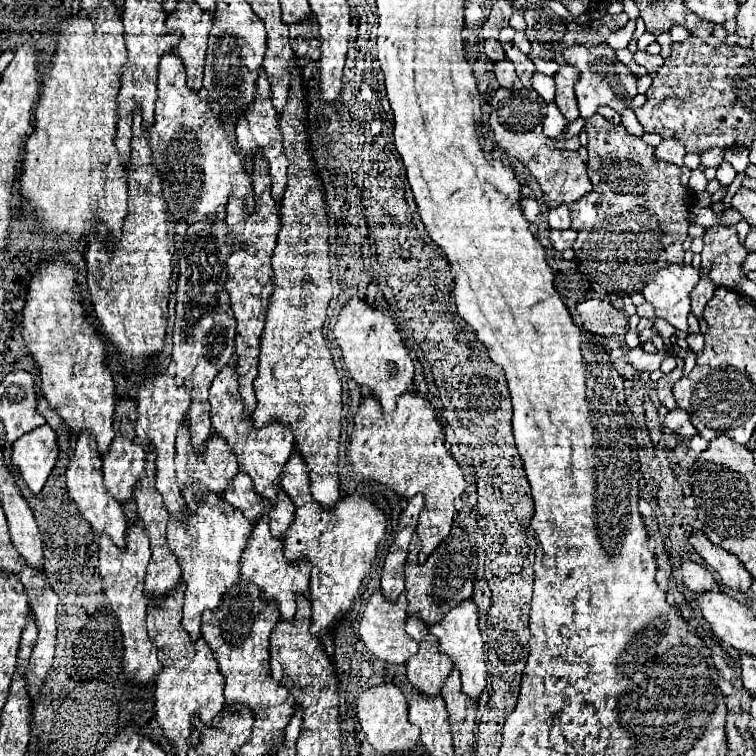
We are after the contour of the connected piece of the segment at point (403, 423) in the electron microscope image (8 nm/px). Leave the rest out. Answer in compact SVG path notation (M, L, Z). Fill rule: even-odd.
M415 390L397 398L393 412L383 412L375 398L365 398L355 414L349 454L353 468L363 478L377 480L399 496L425 496L425 510L421 510L417 524L417 534L423 544L419 562L425 562L435 546L447 538L455 516L455 500L465 490L465 476L457 460L445 450L445 432L433 406Z

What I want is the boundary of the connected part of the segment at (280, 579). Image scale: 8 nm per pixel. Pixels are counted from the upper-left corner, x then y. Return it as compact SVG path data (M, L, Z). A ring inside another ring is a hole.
M263 514L261 520L253 526L253 532L251 532L251 536L247 540L247 546L243 550L243 558L241 558L241 574L243 574L243 578L261 588L261 600L263 602L273 600L273 602L279 604L283 620L293 620L295 606L297 606L295 598L297 598L297 594L307 592L307 588L309 588L309 572L311 572L309 562L287 562L287 558L283 556L283 542L269 532L267 514Z

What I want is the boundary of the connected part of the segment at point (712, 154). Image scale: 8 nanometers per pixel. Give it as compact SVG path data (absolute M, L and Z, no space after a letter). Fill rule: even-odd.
M709 148L701 154L703 168L717 168L723 162L723 148Z

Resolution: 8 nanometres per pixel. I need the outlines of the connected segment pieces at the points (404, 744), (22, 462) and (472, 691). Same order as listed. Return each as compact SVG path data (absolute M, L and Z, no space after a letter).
M379 684L365 690L357 700L356 718L367 741L377 752L405 752L419 742L419 728L407 722L407 700L395 684Z
M47 424L23 434L13 444L13 462L17 464L29 490L35 494L43 490L51 470L57 464L57 456L57 434Z
M467 598L463 600L459 606L451 608L443 622L435 624L429 628L431 634L435 634L441 642L441 652L445 652L447 656L451 656L453 664L461 670L461 682L463 682L463 692L469 696L469 698L479 698L481 692L485 690L485 684L483 684L483 640L481 640L481 632L479 632L479 608L475 606L473 598Z

